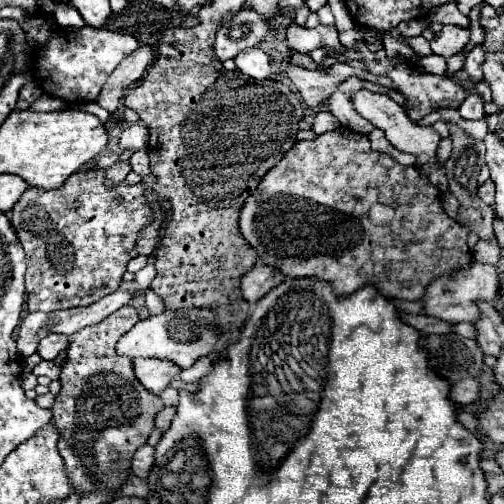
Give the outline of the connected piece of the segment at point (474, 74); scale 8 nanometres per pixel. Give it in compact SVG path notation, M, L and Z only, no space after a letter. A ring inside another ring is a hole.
M479 44L479 46L475 46L475 48L467 54L467 58L465 58L463 70L467 72L467 76L469 76L471 82L481 82L481 80L483 80L483 76L481 76L481 60L483 60L483 56L485 56L485 50L483 50L481 44Z

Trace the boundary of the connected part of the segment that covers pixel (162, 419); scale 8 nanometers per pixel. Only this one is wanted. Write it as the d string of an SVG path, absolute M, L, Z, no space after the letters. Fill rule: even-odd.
M163 408L159 414L157 414L157 420L155 420L155 426L159 428L159 430L167 430L169 426L171 426L171 420L173 420L173 416L175 416L175 408Z

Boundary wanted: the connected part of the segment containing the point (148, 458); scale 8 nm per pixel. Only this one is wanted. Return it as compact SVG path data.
M145 444L145 446L141 446L141 448L133 454L131 470L133 470L135 476L139 476L139 478L145 480L145 478L149 476L149 470L151 470L153 464L155 464L155 448L149 446L149 444Z

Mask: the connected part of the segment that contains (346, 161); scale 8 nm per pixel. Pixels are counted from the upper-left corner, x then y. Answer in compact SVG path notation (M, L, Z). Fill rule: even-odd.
M337 128L331 132L325 132L321 136L317 136L315 140L309 142L297 142L285 156L283 160L277 164L277 168L271 168L265 174L265 180L259 184L259 188L249 196L249 200L245 202L243 210L241 210L241 234L247 240L247 244L251 244L251 248L257 250L259 260L271 268L277 268L279 272L283 272L289 278L317 278L323 282L329 282L333 286L333 292L337 296L341 294L353 294L359 288L371 284L375 286L383 296L389 298L399 298L399 300L421 300L421 296L425 294L429 282L437 276L449 274L455 268L467 268L471 264L471 252L467 246L467 234L469 230L461 224L457 224L455 220L451 220L443 206L441 206L441 192L437 190L437 186L433 186L429 182L429 178L425 174L421 174L415 166L401 166L395 158L391 158L389 154L381 154L371 150L369 146L369 138L365 134L357 134L351 132L349 128Z

